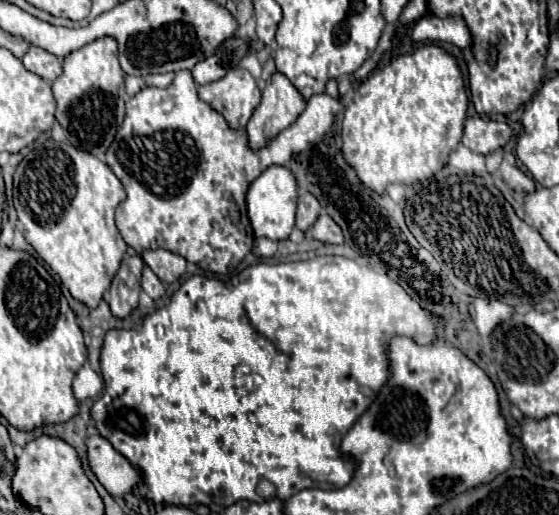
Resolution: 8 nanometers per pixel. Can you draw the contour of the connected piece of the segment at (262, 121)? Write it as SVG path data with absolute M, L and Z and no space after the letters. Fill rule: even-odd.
M273 73L261 91L261 103L247 123L247 141L253 151L265 147L287 129L305 109L305 99L281 73Z

